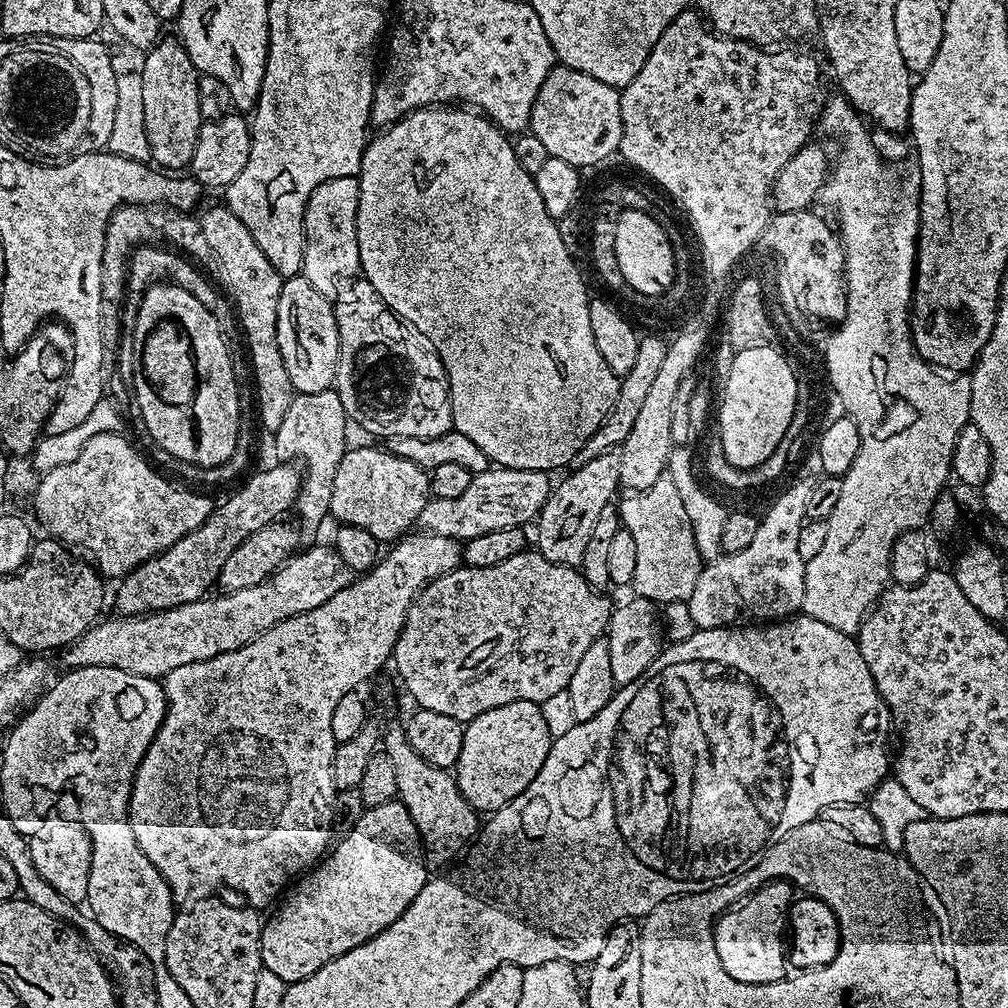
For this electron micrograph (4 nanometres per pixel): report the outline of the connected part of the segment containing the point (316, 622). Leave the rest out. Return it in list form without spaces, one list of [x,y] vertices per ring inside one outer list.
[[[417,529],[407,536],[401,544],[395,545],[389,551],[392,552],[389,556],[387,553],[381,559],[375,576],[363,586],[349,587],[339,596],[330,598],[330,602],[310,610],[310,614],[302,614],[302,618],[294,618],[294,622],[286,622],[286,626],[278,626],[274,630],[270,630],[270,634],[258,638],[258,642],[254,642],[250,646],[242,646],[242,650],[222,654],[210,662],[201,662],[177,669],[177,672],[164,678],[169,687],[173,707],[170,709],[165,728],[160,734],[159,740],[151,748],[143,765],[142,774],[139,775],[134,797],[133,822],[139,842],[142,842],[146,853],[152,857],[157,867],[173,883],[174,892],[181,900],[193,902],[207,899],[215,895],[216,890],[226,886],[242,892],[247,899],[245,901],[251,907],[264,910],[275,903],[273,900],[276,895],[279,897],[297,877],[313,869],[316,866],[314,864],[320,858],[322,860],[325,857],[326,848],[328,846],[330,848],[332,844],[332,841],[330,842],[332,828],[334,820],[338,818],[339,809],[340,793],[334,786],[333,776],[333,760],[336,757],[338,747],[334,738],[334,714],[338,714],[338,702],[342,702],[342,698],[349,696],[355,689],[352,687],[356,683],[357,687],[365,679],[370,668],[368,663],[375,656],[382,655],[384,651],[385,655],[393,647],[397,636],[400,635],[403,622],[407,618],[408,608],[412,605],[412,597],[422,578],[437,572],[448,572],[451,568],[460,568],[463,564],[469,563],[469,537],[463,533],[446,530]]]

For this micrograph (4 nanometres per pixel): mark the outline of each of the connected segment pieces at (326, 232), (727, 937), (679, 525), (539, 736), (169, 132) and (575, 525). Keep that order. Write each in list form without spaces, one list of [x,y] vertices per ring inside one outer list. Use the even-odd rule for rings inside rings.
[[[350,175],[323,184],[306,214],[302,276],[322,298],[333,302],[343,301],[365,279],[362,246],[358,242],[359,213],[360,180]]]
[[[768,876],[718,910],[718,950],[724,964],[782,964],[782,924],[792,876]]]
[[[665,478],[633,504],[636,505],[629,510],[626,524],[638,538],[638,570],[631,583],[635,595],[646,598],[657,606],[687,604],[691,591],[698,582],[702,559],[678,494]]]
[[[503,704],[472,717],[464,724],[462,742],[450,770],[452,792],[461,807],[483,818],[509,804],[538,774],[549,739],[546,718],[535,704]]]
[[[161,39],[154,47],[147,49],[144,65],[138,68],[142,78],[142,106],[146,110],[146,134],[150,142],[152,159],[150,161],[157,172],[169,177],[180,178],[191,169],[194,158],[194,146],[198,142],[198,130],[201,126],[198,110],[198,82],[201,73],[197,72],[190,54],[179,39]]]
[[[606,446],[596,451],[600,452],[594,453],[589,460],[577,458],[563,469],[564,477],[553,483],[550,498],[546,498],[546,506],[540,511],[538,544],[555,560],[579,561],[582,550],[590,538],[594,518],[598,518],[598,514],[609,507],[608,499],[613,499],[619,472],[619,447]]]

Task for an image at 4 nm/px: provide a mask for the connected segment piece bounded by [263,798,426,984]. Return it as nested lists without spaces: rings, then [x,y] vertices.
[[[395,798],[367,809],[351,828],[352,833],[340,845],[335,845],[336,853],[332,852],[327,857],[328,865],[321,872],[313,871],[304,878],[309,880],[301,879],[283,897],[284,905],[281,908],[273,907],[263,921],[264,963],[267,971],[271,975],[273,972],[283,982],[296,984],[299,980],[305,980],[335,956],[341,956],[346,950],[370,938],[395,919],[422,886],[426,875],[424,827],[416,817],[415,810],[403,798]]]

